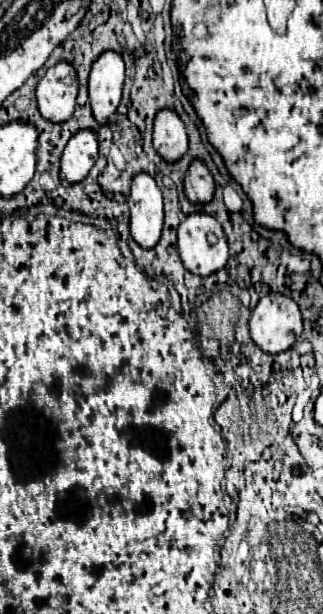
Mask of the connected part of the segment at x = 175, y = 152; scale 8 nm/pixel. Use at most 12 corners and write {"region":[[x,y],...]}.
{"region":[[176,111],[154,119],[154,149],[174,163],[188,151],[188,135]]}

